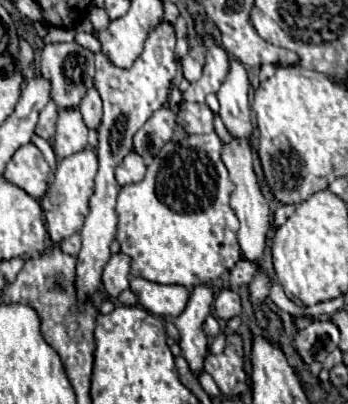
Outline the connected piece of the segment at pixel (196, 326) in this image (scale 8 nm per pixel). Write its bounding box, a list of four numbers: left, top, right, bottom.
[173,284,213,374]

